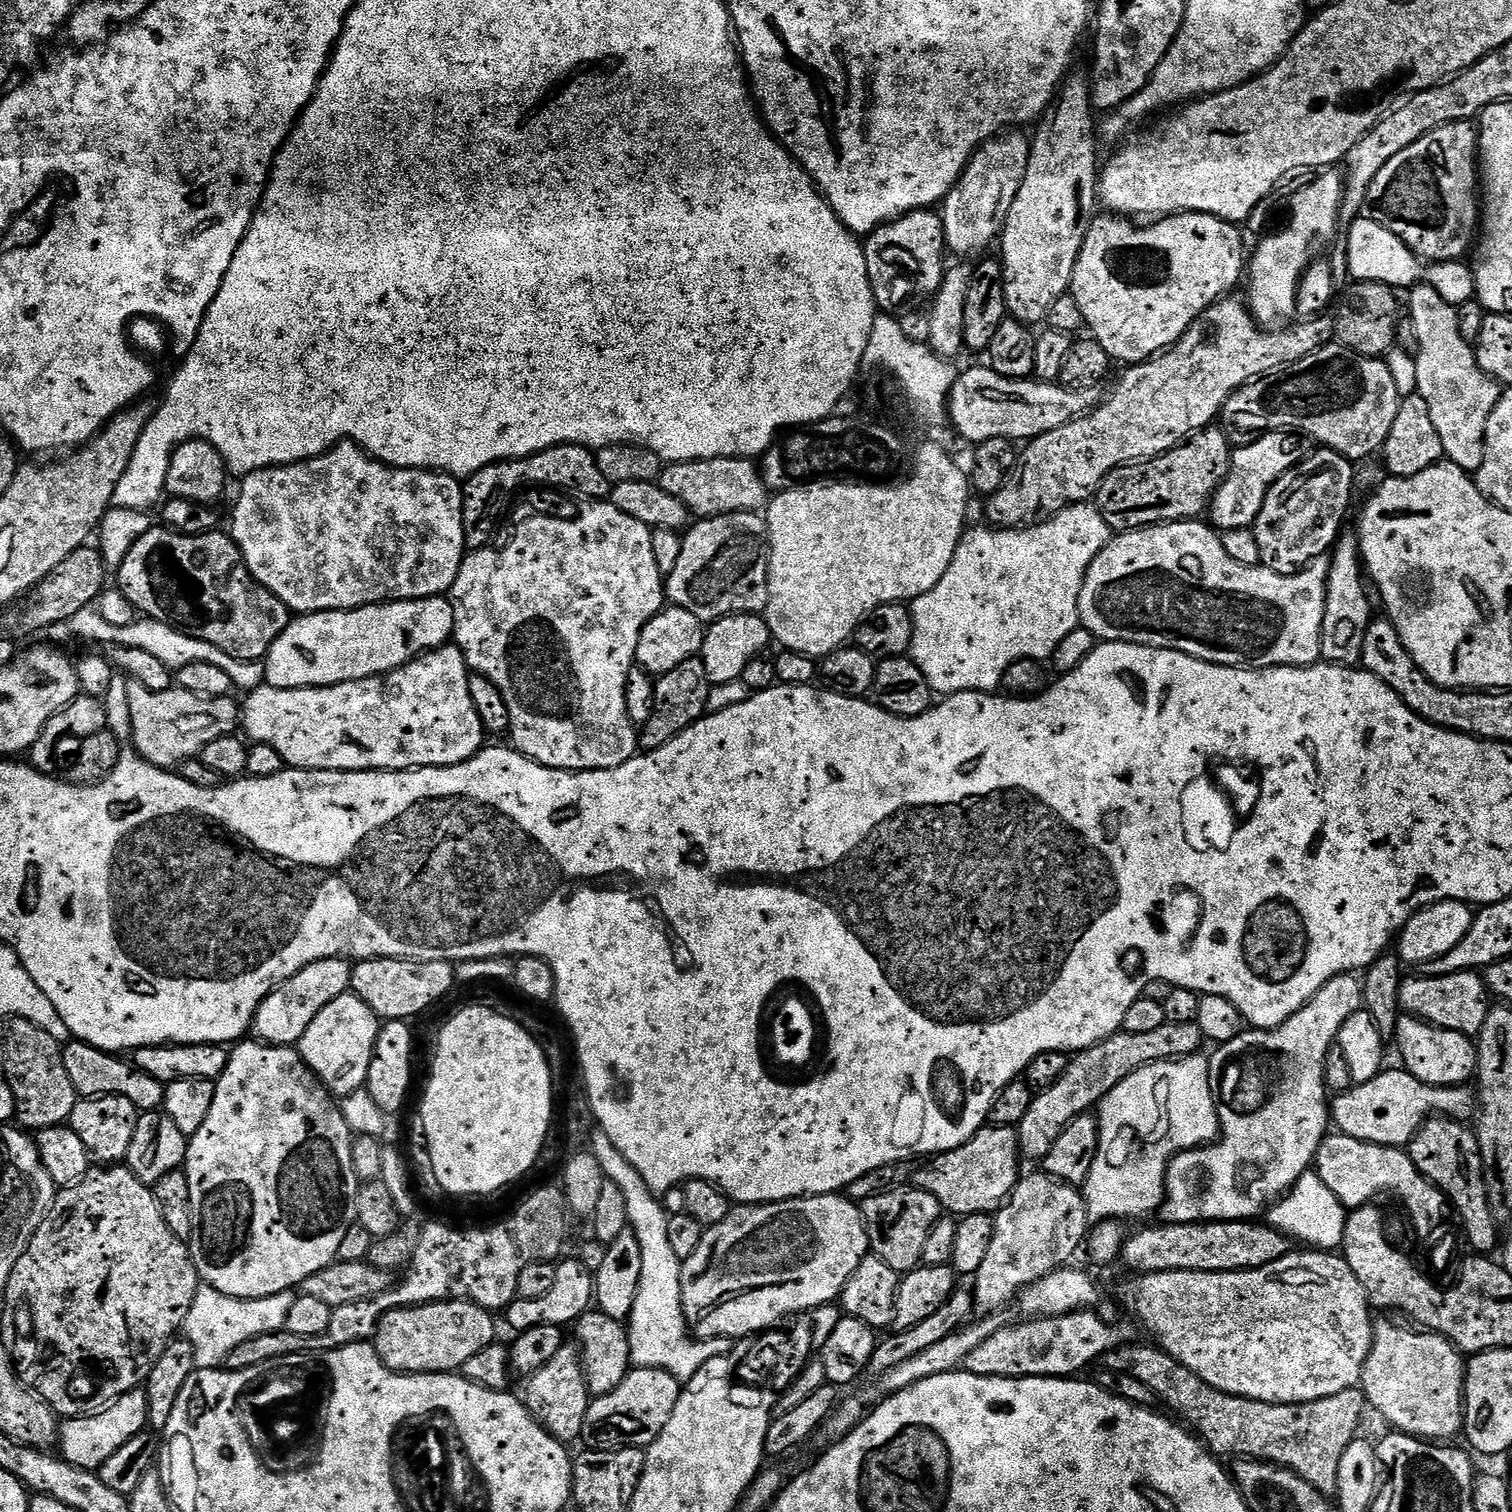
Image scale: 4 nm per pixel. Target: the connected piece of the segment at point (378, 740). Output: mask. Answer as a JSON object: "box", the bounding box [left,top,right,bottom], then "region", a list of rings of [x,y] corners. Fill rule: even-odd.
{"box":[242,642,486,772],"region":[[[449,642],[443,648],[434,648],[411,660],[403,668],[395,668],[387,675],[371,676],[329,688],[269,688],[261,686],[247,693],[248,701],[242,704],[242,728],[248,731],[247,739],[257,744],[274,746],[282,754],[285,765],[293,768],[310,768],[317,772],[367,772],[369,770],[415,770],[417,768],[447,768],[449,764],[462,764],[485,747],[486,733],[478,718],[474,698],[470,698],[470,669],[464,660],[464,651]]]}

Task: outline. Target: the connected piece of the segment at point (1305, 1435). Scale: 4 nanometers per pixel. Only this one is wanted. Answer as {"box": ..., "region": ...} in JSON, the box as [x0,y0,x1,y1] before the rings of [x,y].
{"box":[1102,1342,1366,1497],"region":[[[1121,1342],[1118,1347],[1111,1348],[1102,1357],[1103,1371],[1114,1374],[1130,1374],[1150,1386],[1154,1390],[1157,1401],[1168,1404],[1167,1411],[1179,1418],[1217,1457],[1236,1456],[1250,1460],[1262,1460],[1266,1464],[1276,1464],[1280,1468],[1288,1468],[1297,1472],[1310,1486],[1318,1489],[1322,1495],[1335,1497],[1338,1486],[1338,1466],[1342,1462],[1342,1454],[1346,1454],[1346,1446],[1357,1439],[1360,1419],[1366,1412],[1366,1401],[1363,1388],[1357,1386],[1341,1390],[1338,1394],[1330,1394],[1330,1398],[1318,1398],[1314,1402],[1301,1404],[1271,1404],[1261,1400],[1242,1398],[1234,1394],[1226,1394],[1198,1378],[1182,1362],[1174,1359],[1169,1352],[1159,1346],[1148,1344],[1128,1344]]]}

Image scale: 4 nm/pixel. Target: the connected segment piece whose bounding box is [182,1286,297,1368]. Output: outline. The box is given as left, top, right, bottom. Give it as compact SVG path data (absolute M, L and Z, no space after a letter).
M201 1286L198 1294L194 1294L194 1306L190 1306L190 1314L186 1314L182 1329L183 1339L194 1346L196 1367L221 1367L227 1361L230 1350L242 1346L242 1342L250 1342L250 1338L258 1338L262 1334L281 1331L286 1322L286 1314L290 1314L290 1306L294 1306L296 1297L297 1293L291 1291L257 1300L243 1300L222 1294L210 1286Z

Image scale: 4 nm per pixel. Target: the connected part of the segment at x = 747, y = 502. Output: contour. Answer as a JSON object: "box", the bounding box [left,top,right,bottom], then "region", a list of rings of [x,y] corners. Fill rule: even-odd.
{"box":[658,456,770,518],"region":[[[739,456],[669,463],[661,471],[658,485],[671,497],[684,503],[696,518],[731,512],[756,512],[765,507],[770,496],[770,489],[765,486],[759,467],[751,459]]]}

